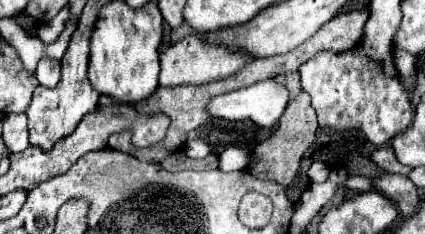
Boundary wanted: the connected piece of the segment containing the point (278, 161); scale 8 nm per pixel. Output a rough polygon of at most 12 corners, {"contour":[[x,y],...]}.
{"contour":[[301,91],[277,131],[255,147],[255,179],[289,185],[317,119]]}

